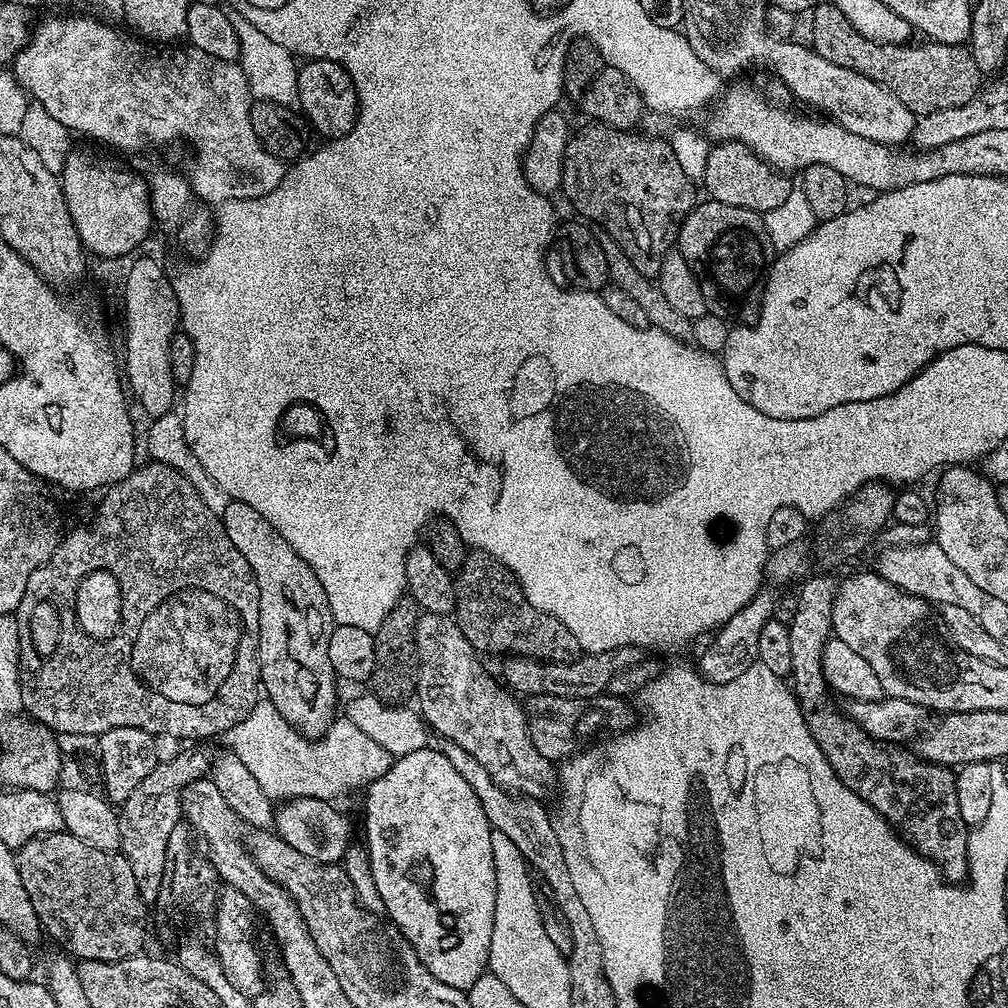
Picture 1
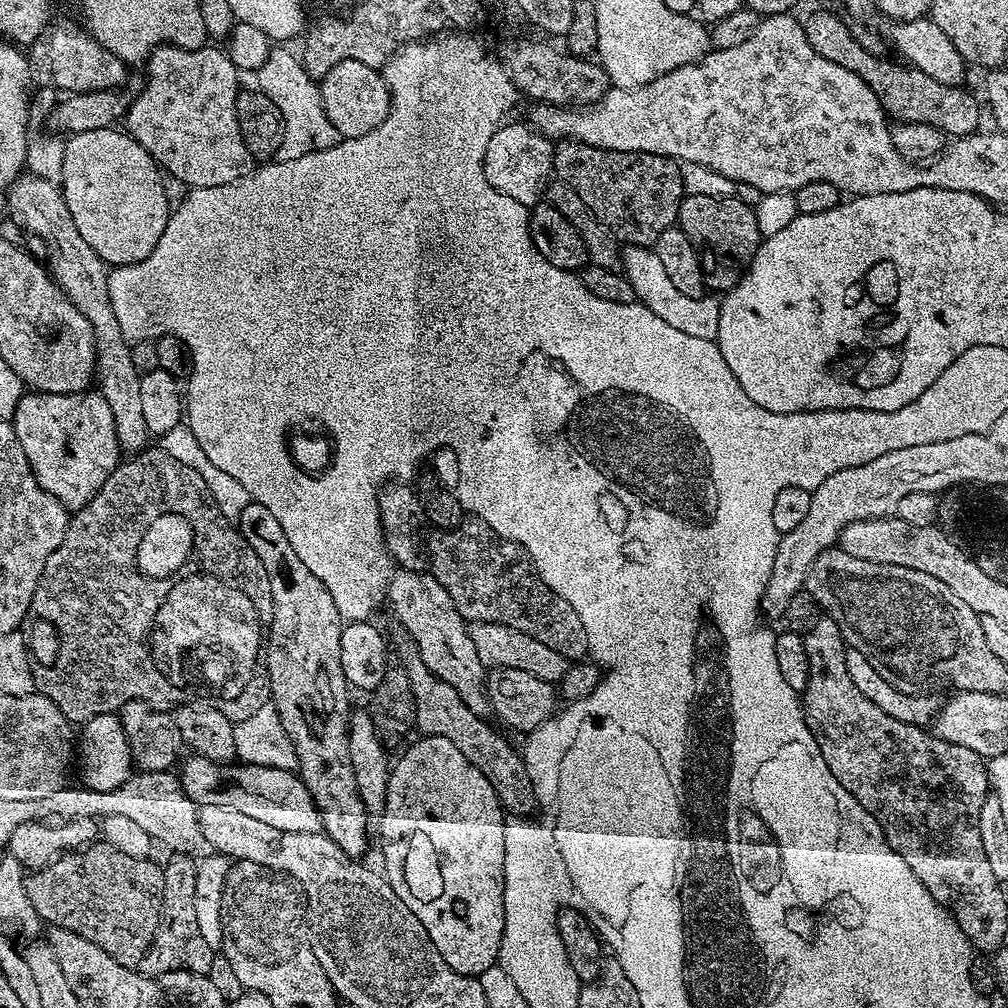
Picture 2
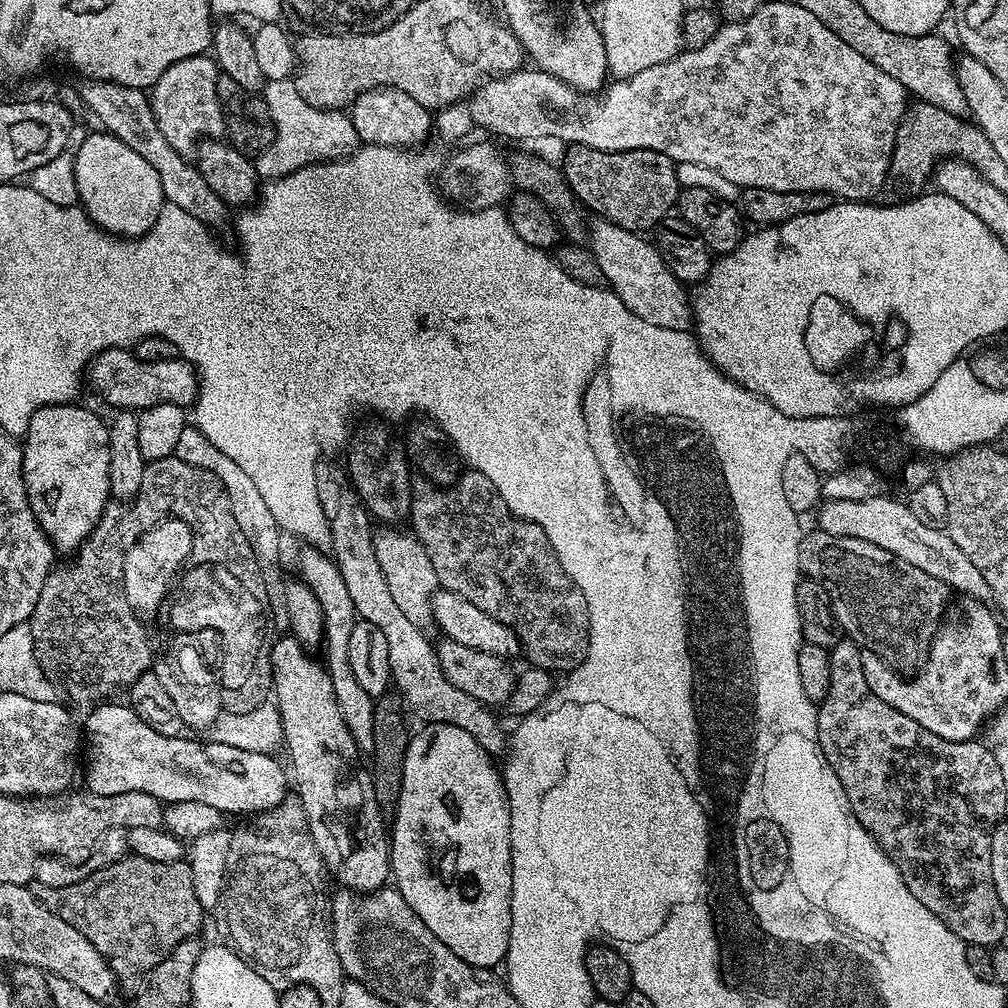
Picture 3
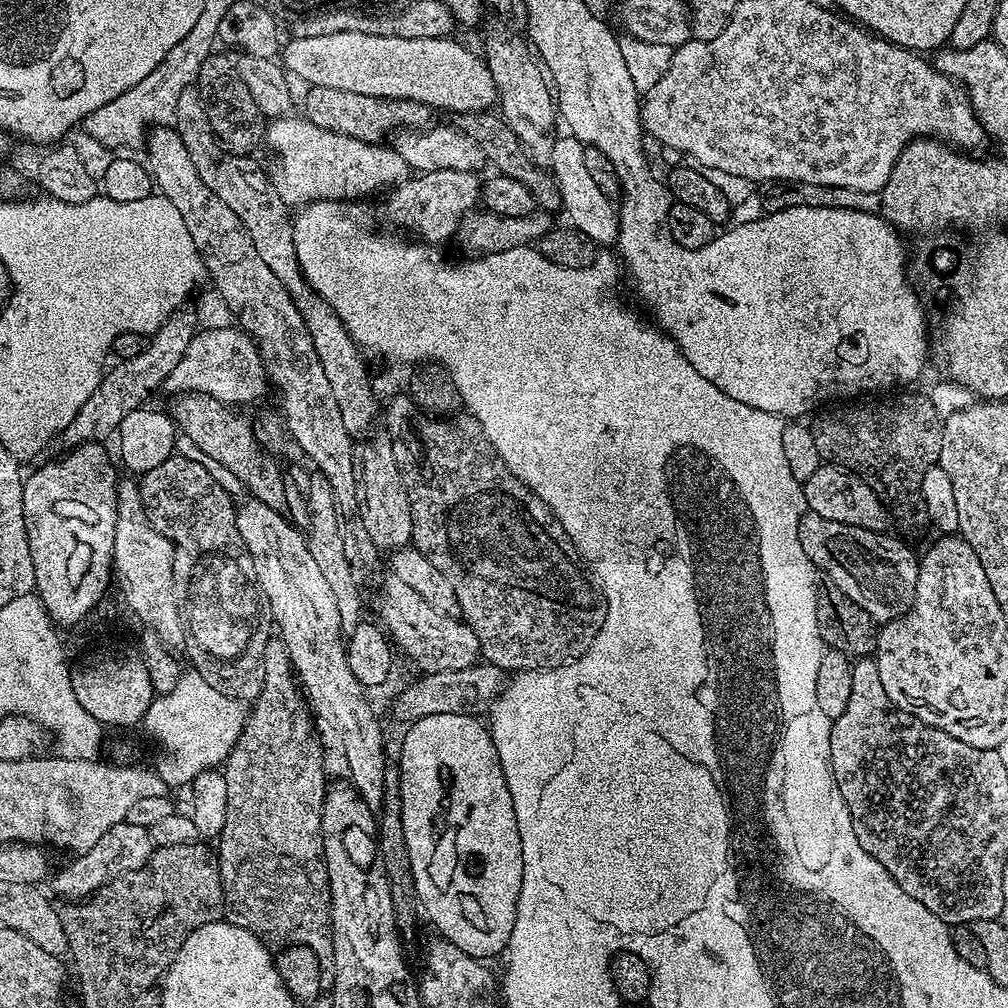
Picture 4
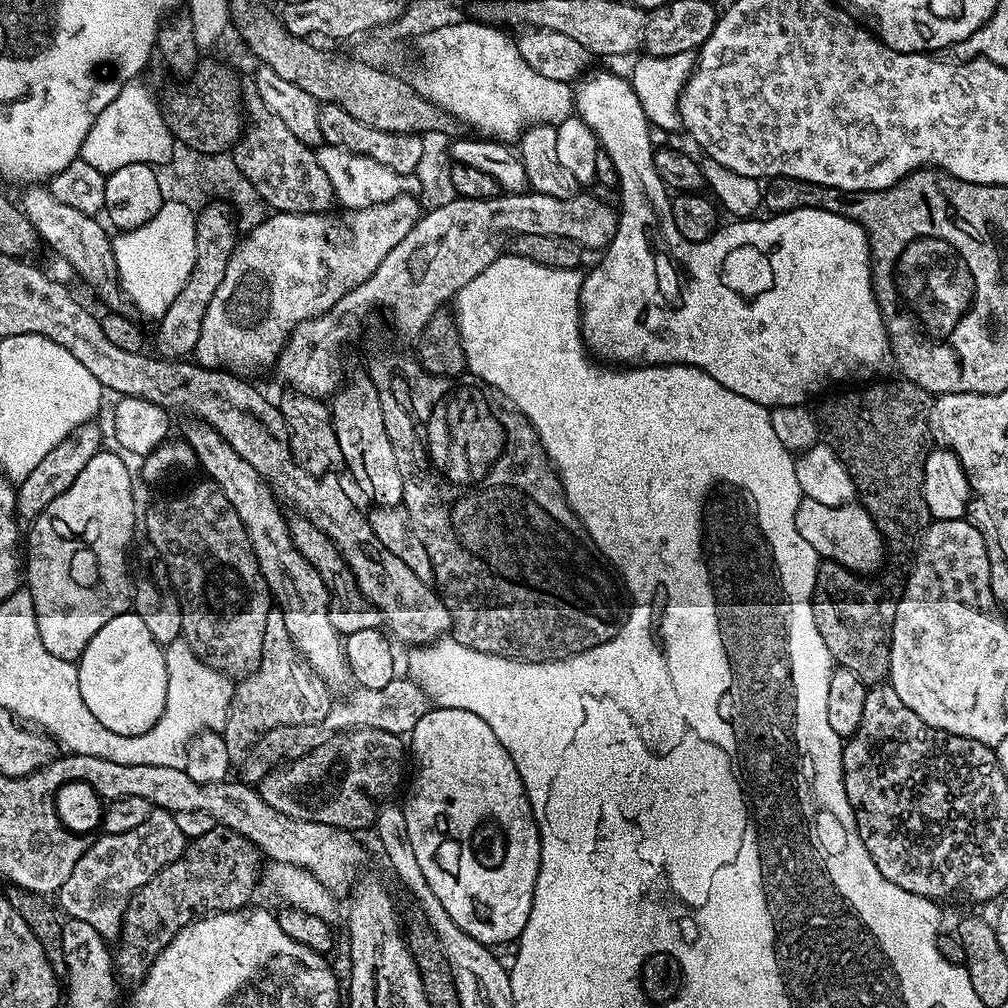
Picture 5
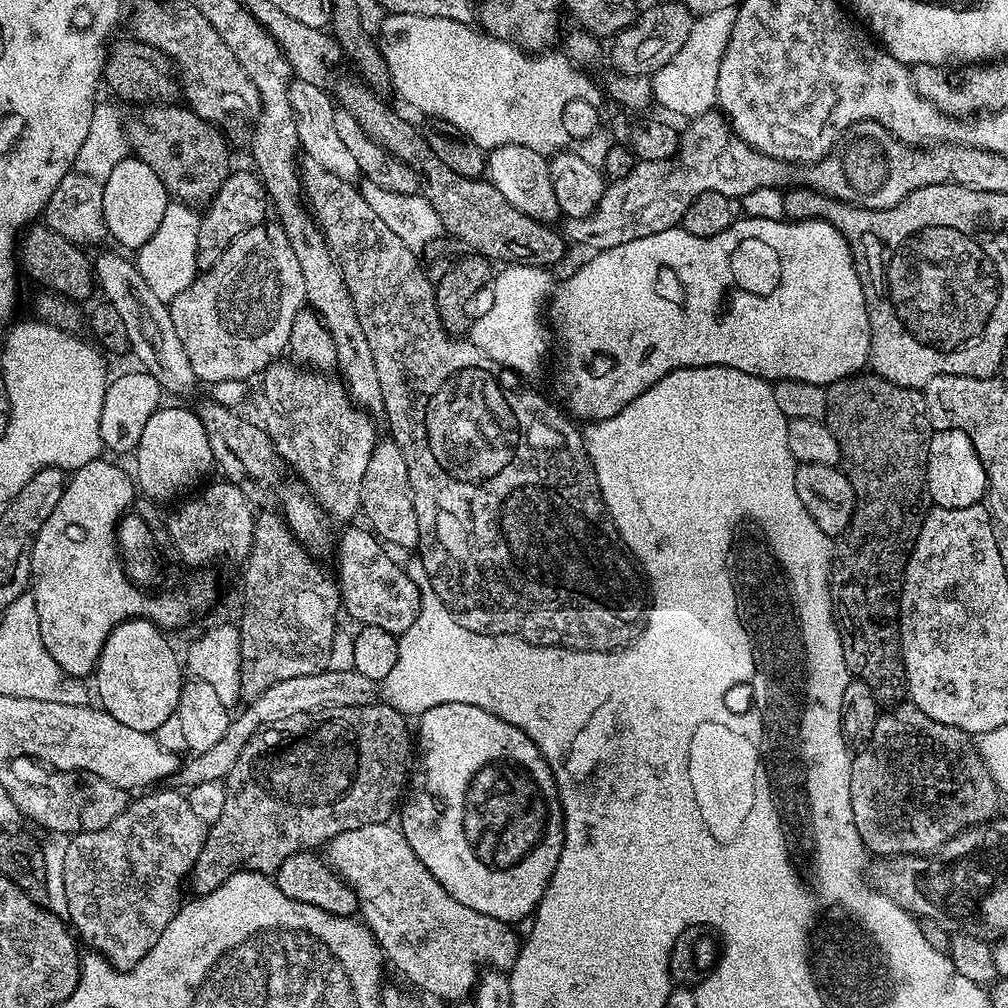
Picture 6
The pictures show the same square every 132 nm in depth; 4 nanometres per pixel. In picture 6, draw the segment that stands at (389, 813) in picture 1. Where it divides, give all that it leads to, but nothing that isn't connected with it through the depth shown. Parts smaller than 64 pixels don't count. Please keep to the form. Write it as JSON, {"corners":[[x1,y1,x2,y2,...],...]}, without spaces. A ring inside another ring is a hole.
{"corners":[[450,702,442,706,434,706,430,710,421,712,418,717,420,723,420,736,418,732,418,756,420,752,420,768,424,771,424,781,420,789,413,794,403,805,398,816,398,827,404,833,406,842,410,842,410,850,414,850,416,857,434,874,434,878,462,906,470,906,470,910,476,910,478,914,486,914,490,918,496,918,510,925,515,925,516,920,527,921,535,913,544,896,546,886,558,866,558,858,562,852,564,836,564,813,560,807,560,791,556,789,556,780,552,776,550,766,544,760,544,755,538,750,538,746,525,732,518,730,518,726,510,726,502,718,498,718,492,712,482,710,478,706,470,706,462,702]]}

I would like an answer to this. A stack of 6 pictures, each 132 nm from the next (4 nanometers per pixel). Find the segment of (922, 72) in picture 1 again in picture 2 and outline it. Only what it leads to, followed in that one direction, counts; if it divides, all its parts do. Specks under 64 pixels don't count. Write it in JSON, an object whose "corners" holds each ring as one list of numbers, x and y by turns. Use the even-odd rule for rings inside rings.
{"corners":[[812,12,808,17,803,17,804,33,810,46,814,46,814,50,818,50,822,58,835,62,837,66,843,66,845,70,850,70,850,74,858,74,858,78,862,78,872,87,878,102,893,121,934,126,939,132,952,138,968,136,981,127,981,101,976,101,967,92,967,87,943,84,930,78,930,74,922,74,922,70,904,62,891,64,888,60,879,60,881,57,877,53,867,52,863,48,857,33,852,33,847,22,843,20,845,17,840,16,835,16,832,12]]}

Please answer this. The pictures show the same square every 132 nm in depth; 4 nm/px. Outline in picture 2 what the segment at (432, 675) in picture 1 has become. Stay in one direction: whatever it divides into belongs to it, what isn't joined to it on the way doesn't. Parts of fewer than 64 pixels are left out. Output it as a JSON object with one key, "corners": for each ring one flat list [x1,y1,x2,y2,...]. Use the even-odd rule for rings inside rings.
{"corners":[[396,570,388,584,386,604,392,607,397,622,416,643,413,644,414,651,422,658,425,666,435,676,442,678,442,682,454,686,470,710,487,713,490,701,486,695,486,669,478,658,478,650,474,650,464,615,454,606,454,598,446,594,446,586,438,583,436,577,427,571]]}

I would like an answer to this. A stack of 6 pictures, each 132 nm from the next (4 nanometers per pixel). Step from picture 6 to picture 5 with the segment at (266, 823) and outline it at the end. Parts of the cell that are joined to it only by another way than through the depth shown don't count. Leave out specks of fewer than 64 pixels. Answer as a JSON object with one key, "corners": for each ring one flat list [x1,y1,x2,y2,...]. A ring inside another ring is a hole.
{"corners":[[373,728,341,731,337,740,320,748,319,752,308,756,303,762,286,765,283,770,276,768,272,773,266,774,258,781,258,791,267,804,287,816,299,820,314,820,318,824,345,830,371,829,376,822,376,809,385,798,391,797,388,795,399,786,400,779,404,776,404,752,406,756,405,741,393,732],[217,826,210,834,202,834,202,838,191,841,185,847,183,854,177,860,170,862,146,886,142,886,130,898,124,911,124,920,120,923,120,935,114,944,114,967,121,981,143,980,147,972,152,971,152,963,158,954,179,932,201,916,209,914,231,914,243,909,253,899,258,883,258,867,256,859,261,859,262,853,256,845,251,844,245,836,230,828]]}

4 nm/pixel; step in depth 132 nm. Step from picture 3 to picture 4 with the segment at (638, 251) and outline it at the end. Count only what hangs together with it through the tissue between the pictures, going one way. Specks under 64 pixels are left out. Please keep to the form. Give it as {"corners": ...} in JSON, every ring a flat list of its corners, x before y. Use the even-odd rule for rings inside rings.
{"corners":[[571,134,555,139,551,148,549,169,559,186,561,207,571,227,586,234,598,246,610,246,616,241,619,232,619,215,613,201,595,185,586,169,585,145],[610,244,610,245,608,245]]}

